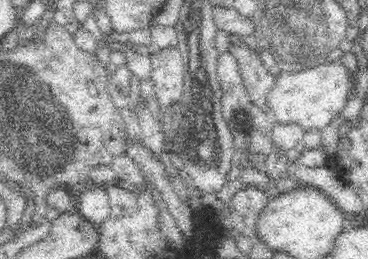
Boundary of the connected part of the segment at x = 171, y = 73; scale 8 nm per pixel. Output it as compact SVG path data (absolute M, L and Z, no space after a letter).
M164 47L149 54L153 62L151 78L155 81L155 96L164 109L181 99L185 72L183 56L178 47Z

